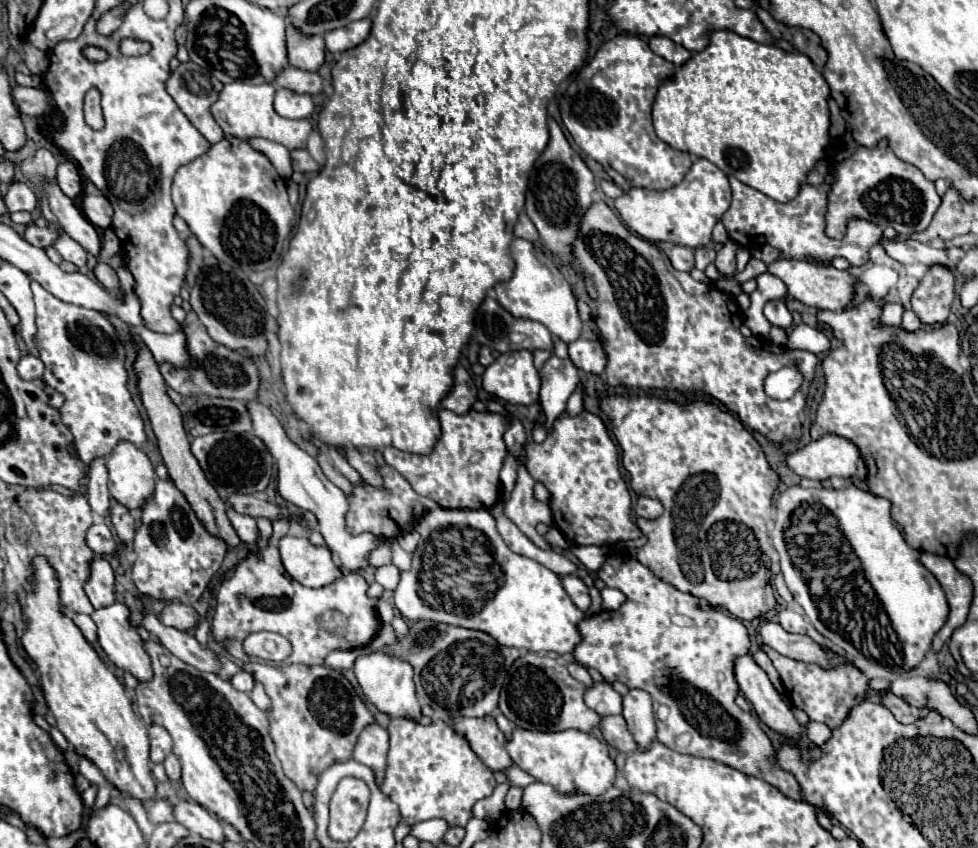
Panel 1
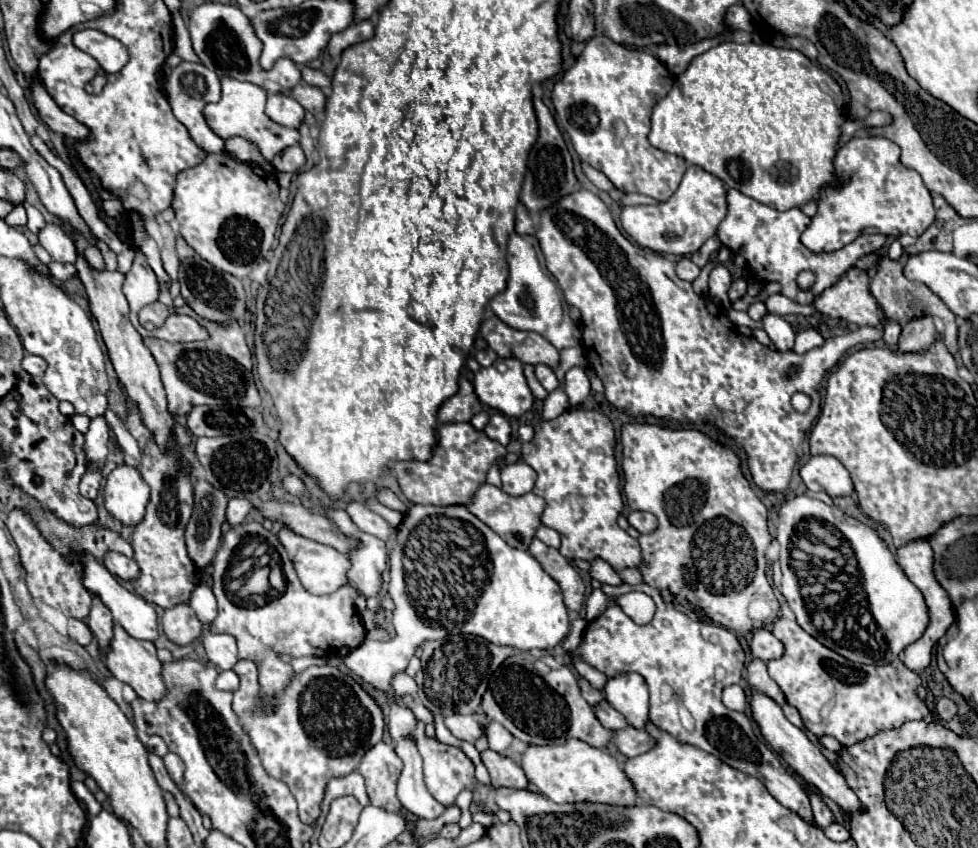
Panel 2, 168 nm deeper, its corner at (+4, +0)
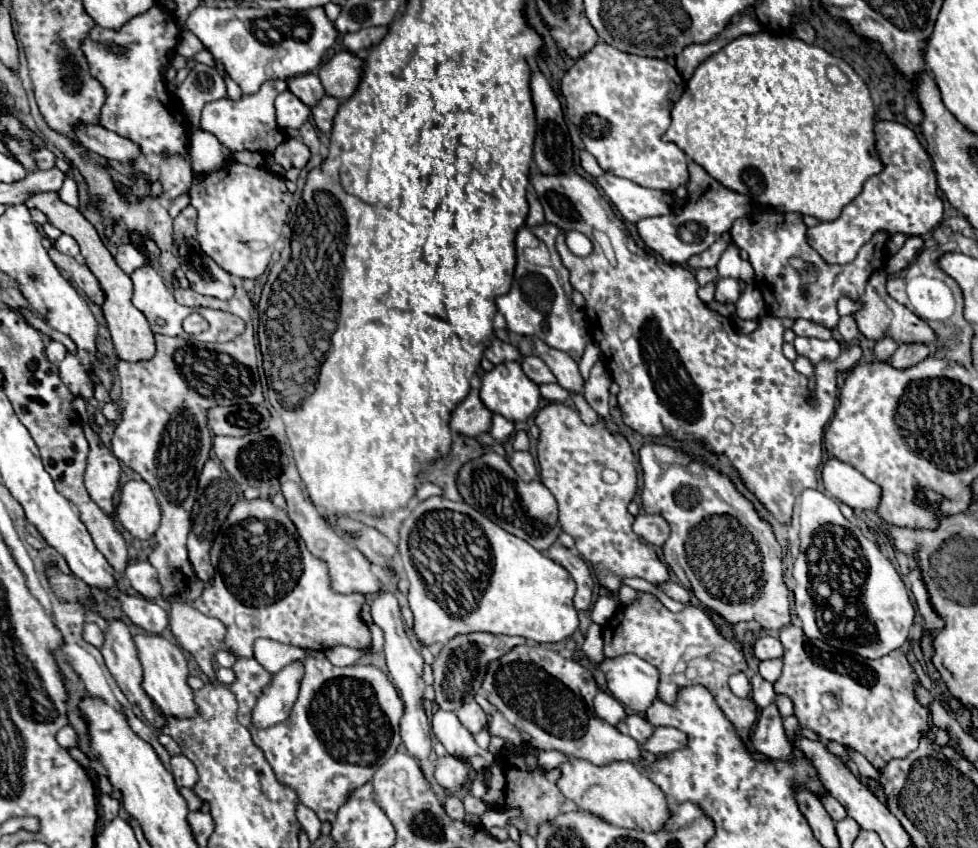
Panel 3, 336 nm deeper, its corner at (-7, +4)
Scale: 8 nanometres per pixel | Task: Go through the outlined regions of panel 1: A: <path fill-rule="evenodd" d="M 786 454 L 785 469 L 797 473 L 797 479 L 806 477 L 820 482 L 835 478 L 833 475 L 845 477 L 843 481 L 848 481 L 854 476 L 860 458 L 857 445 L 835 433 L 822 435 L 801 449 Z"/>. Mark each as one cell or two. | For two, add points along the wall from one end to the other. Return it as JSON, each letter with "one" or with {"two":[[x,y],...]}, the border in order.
{"A":"one"}

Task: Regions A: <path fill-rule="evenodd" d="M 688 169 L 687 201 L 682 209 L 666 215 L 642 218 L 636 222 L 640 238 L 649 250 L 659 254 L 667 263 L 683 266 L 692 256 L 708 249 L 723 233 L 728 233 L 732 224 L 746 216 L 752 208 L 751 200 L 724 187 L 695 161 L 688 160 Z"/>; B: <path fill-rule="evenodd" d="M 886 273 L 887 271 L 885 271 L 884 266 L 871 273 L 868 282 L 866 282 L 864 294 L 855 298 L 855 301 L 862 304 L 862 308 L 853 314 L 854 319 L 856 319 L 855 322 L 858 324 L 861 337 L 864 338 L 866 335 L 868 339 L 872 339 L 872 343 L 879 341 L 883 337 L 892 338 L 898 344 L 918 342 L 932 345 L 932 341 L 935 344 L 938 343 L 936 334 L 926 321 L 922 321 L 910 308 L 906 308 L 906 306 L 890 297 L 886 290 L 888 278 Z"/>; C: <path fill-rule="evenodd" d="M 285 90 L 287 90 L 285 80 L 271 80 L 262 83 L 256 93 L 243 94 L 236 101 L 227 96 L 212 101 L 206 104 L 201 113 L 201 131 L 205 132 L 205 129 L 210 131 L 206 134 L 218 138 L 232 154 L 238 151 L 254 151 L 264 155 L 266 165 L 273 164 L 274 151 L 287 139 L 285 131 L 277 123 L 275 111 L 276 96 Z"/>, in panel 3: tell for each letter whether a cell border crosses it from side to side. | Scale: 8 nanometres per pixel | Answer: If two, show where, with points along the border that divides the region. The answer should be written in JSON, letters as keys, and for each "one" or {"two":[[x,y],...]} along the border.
{"A":"one","B":"one","C":"one"}

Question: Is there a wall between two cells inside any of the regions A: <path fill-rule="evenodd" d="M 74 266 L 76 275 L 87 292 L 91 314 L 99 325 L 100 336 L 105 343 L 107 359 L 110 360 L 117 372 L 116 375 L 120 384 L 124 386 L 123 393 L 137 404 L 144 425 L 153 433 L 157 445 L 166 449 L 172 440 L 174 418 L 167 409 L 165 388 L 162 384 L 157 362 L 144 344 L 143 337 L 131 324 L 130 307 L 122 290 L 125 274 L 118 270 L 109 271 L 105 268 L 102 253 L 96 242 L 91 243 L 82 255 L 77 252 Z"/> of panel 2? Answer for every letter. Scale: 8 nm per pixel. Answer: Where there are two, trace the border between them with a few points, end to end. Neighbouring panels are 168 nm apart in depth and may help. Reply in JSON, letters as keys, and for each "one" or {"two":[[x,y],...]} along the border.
{"A":{"two":[[82,254],[95,268],[104,268]]}}

